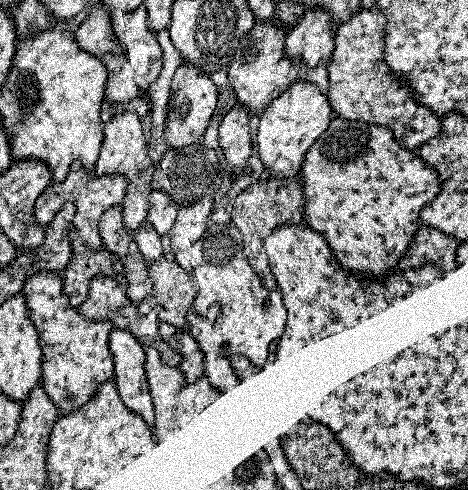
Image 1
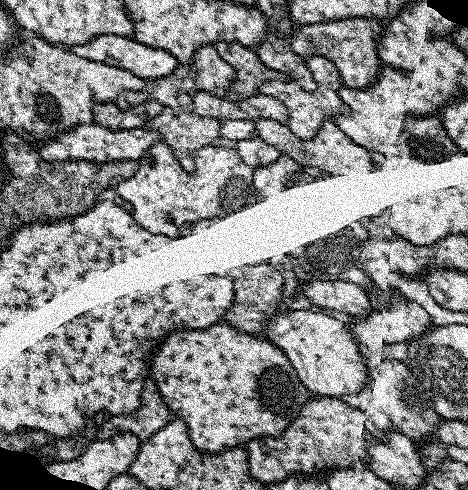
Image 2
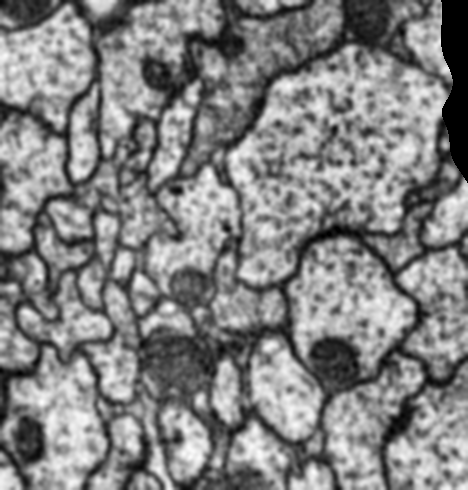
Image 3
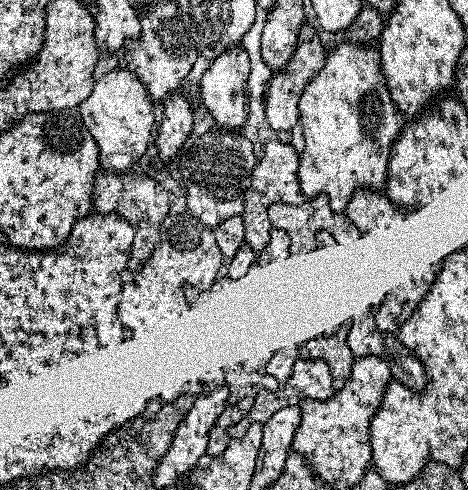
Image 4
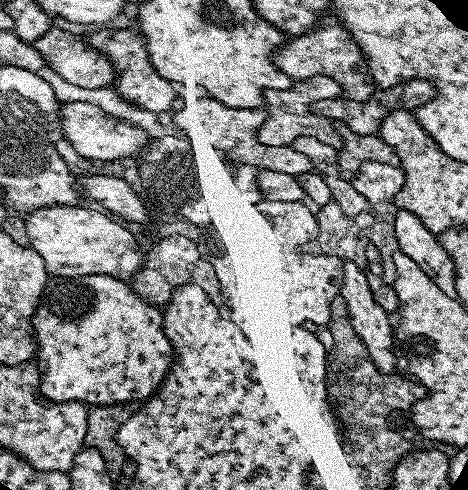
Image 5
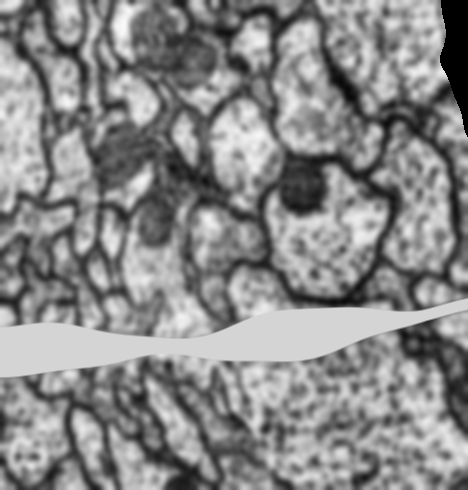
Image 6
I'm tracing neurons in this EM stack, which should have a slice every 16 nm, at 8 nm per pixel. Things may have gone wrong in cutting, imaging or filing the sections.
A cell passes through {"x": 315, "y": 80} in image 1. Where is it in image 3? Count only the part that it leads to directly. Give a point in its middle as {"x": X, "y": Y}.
{"x": 313, "y": 447}

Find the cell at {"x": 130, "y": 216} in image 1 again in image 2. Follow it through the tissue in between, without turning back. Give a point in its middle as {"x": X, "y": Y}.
{"x": 331, "y": 151}

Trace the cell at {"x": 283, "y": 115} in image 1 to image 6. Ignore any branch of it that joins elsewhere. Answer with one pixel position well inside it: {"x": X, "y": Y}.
{"x": 244, "y": 147}

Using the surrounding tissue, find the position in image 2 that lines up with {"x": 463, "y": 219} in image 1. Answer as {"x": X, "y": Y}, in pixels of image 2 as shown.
{"x": 158, "y": 455}

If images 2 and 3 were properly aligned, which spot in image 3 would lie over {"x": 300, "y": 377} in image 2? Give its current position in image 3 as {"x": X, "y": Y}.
{"x": 313, "y": 378}

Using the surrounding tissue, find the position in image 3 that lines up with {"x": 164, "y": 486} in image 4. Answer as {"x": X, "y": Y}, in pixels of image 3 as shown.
{"x": 191, "y": 83}

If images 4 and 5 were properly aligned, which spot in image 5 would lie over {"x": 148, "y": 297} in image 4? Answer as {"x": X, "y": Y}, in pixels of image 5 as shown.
{"x": 289, "y": 288}

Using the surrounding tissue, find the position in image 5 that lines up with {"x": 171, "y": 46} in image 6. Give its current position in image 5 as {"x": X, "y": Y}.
{"x": 12, "y": 131}

